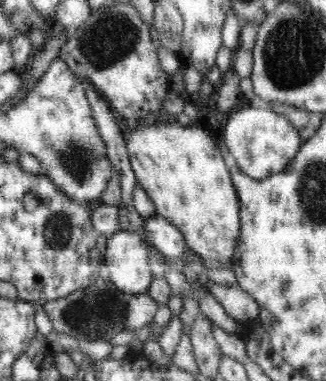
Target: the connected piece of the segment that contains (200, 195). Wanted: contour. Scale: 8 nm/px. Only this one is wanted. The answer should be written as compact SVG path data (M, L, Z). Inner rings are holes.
M142 119L125 123L127 153L137 184L155 204L155 216L160 215L176 225L186 239L186 245L193 254L198 254L207 269L218 267L233 268L233 256L240 234L240 201L234 188L225 157L216 145L211 132L192 124L183 125L178 120L173 124L143 124Z

